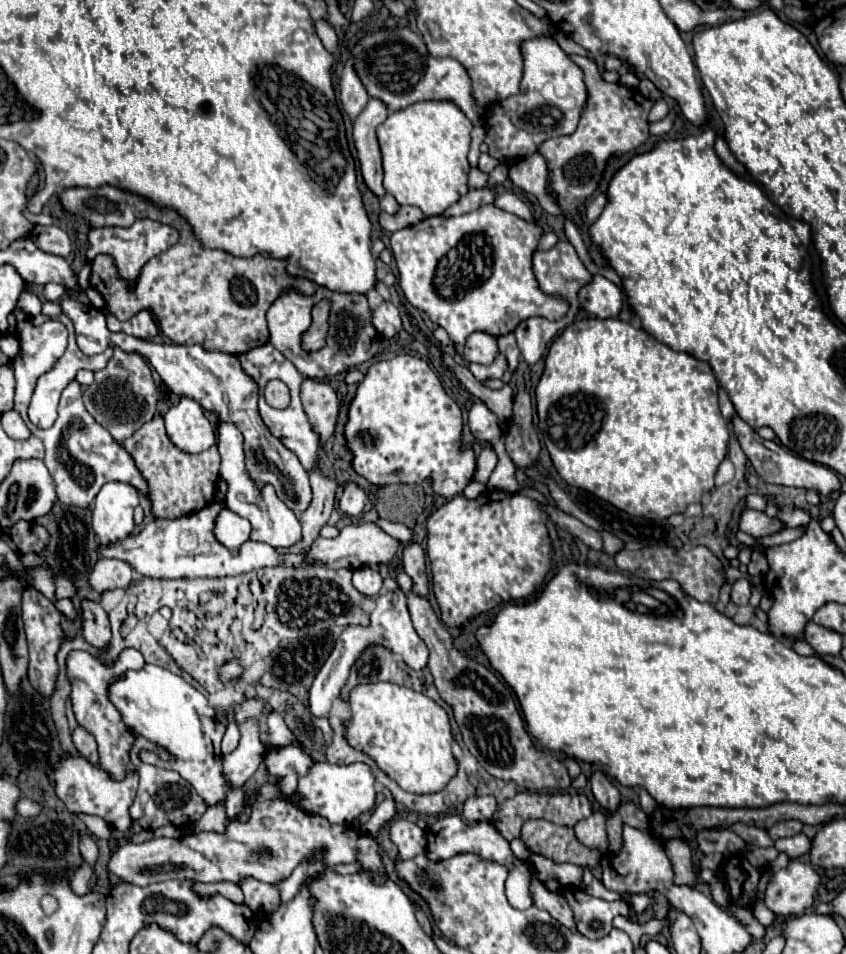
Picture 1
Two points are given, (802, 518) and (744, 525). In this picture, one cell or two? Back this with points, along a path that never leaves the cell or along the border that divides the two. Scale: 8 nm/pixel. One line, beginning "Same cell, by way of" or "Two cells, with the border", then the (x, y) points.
Two cells, with the border (774, 518), (779, 519), (779, 521), (781, 521), (785, 525), (785, 527)

